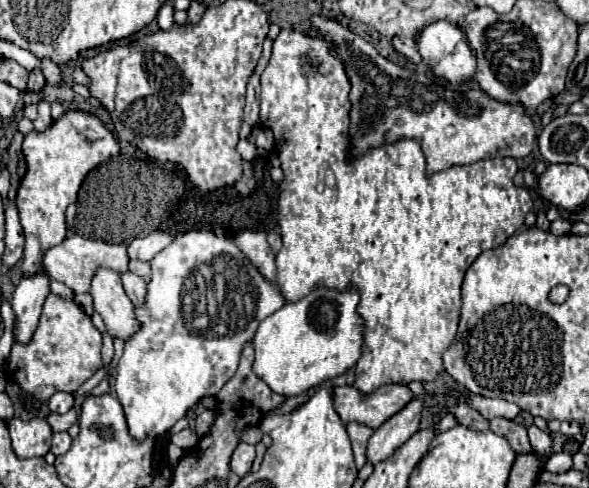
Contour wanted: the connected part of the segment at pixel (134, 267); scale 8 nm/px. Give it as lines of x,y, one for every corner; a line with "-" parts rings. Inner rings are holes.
130,261
130,271
140,275
144,281
150,281
150,263
148,261

